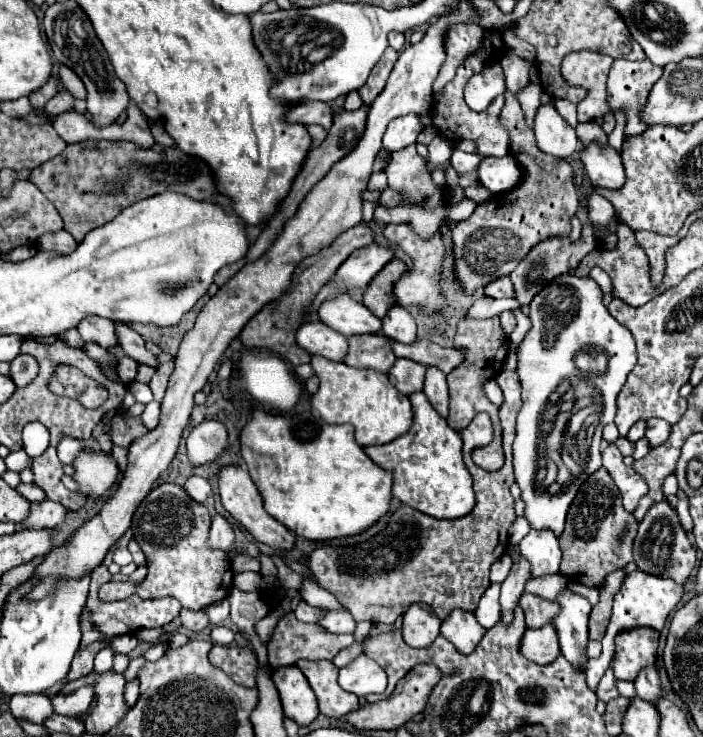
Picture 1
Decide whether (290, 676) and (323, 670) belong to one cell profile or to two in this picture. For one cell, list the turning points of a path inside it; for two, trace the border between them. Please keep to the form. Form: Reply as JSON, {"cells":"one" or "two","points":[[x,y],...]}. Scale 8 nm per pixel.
{"cells":"two","points":[[295,664],[295,666],[299,667],[299,670],[302,670],[312,691],[316,694],[319,712]]}

